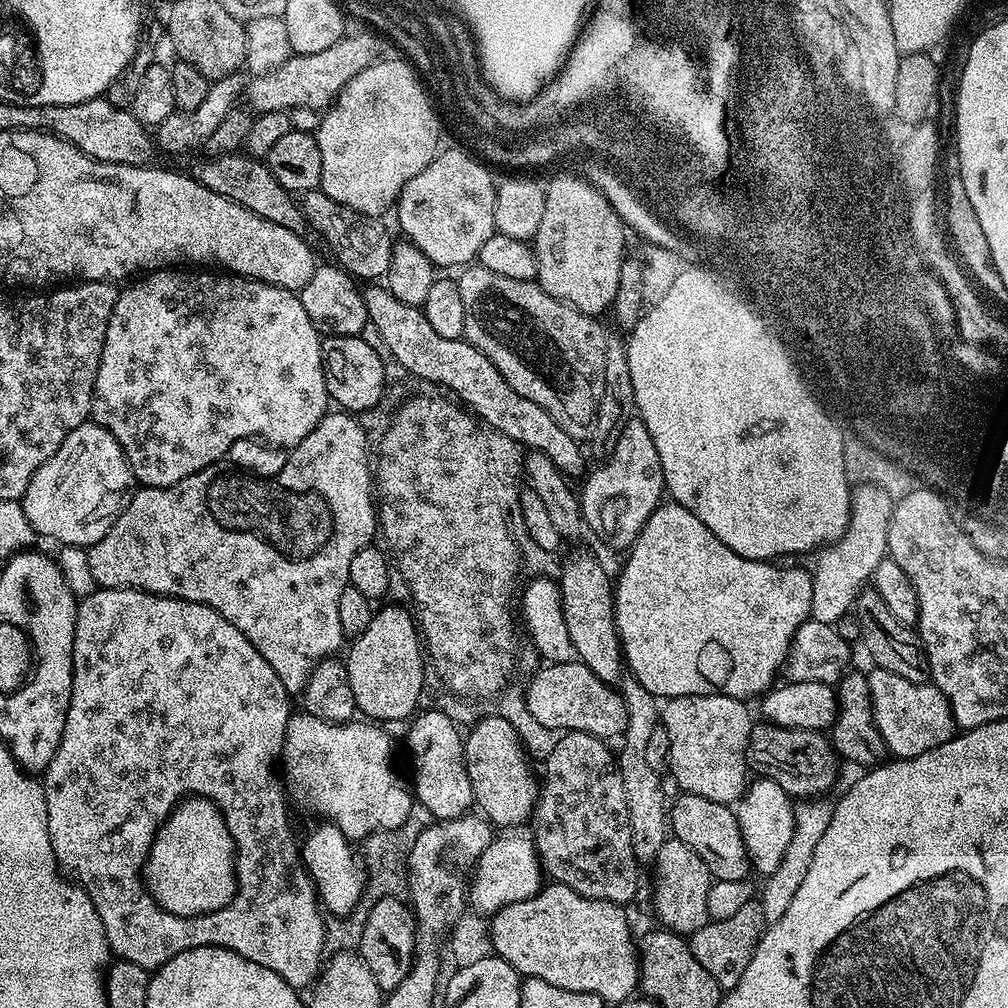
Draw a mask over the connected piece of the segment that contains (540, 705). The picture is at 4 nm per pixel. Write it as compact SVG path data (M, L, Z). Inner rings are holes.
M579 662L548 664L537 668L531 680L528 681L526 691L530 714L534 714L534 718L538 722L542 722L542 726L559 728L564 732L585 732L591 736L609 738L608 736L619 737L628 721L628 711L620 692L613 685L602 682L602 678L598 678L598 674L594 674L585 664Z

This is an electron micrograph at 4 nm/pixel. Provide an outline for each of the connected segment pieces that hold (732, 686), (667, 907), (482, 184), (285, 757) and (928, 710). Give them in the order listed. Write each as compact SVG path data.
M664 502L654 509L653 513L648 517L647 522L641 528L641 532L637 534L637 538L631 544L630 551L627 553L628 561L624 564L624 569L620 572L620 580L615 581L614 584L614 599L616 602L616 632L620 638L620 648L624 651L624 662L627 671L634 678L638 678L638 682L642 682L642 686L646 686L646 690L650 690L650 694L657 698L671 698L673 696L709 696L710 694L718 694L719 696L729 696L735 700L742 700L745 702L751 701L751 696L756 698L763 697L764 693L769 691L777 683L778 673L784 667L784 660L788 657L788 647L792 641L793 634L798 630L798 626L802 626L804 620L811 617L810 602L812 601L812 573L806 567L804 568L779 568L779 563L769 562L766 560L747 560L738 554L734 554L734 550L730 550L730 546L726 546L709 530L705 524L698 522L698 518L694 518L694 514L690 514L690 510L686 510L680 504L675 502Z
M669 838L658 850L654 861L656 867L656 893L652 896L652 904L656 907L656 916L663 927L670 932L679 932L688 938L692 933L702 930L709 922L706 898L710 898L710 890L714 877L706 862L686 846L686 842Z
M463 147L447 148L437 152L422 174L414 174L406 182L394 205L396 220L408 235L407 243L422 250L432 265L441 269L451 264L471 265L479 257L482 242L496 231L494 206L498 184L488 173L489 165Z
M306 711L288 719L282 753L282 780L286 785L291 803L308 812L317 812L320 818L331 822L342 830L347 840L363 842L372 832L396 828L406 820L404 808L414 804L409 791L410 784L392 769L392 740L376 722L356 724L331 724L322 718L314 718Z
M877 667L871 671L867 678L874 722L893 757L909 760L950 742L957 735L950 702L935 684L915 684L910 682L910 678L901 678L898 674L890 674L890 670Z

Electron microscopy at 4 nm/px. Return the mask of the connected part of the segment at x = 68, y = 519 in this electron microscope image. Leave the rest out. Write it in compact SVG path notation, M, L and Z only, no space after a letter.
M85 422L64 439L62 446L47 462L38 466L34 478L30 478L30 486L26 486L22 503L37 537L49 536L60 546L90 546L102 539L110 526L114 526L122 510L130 506L132 494L137 488L136 475L130 470L126 454L122 446L118 446L114 434L107 432L101 424Z

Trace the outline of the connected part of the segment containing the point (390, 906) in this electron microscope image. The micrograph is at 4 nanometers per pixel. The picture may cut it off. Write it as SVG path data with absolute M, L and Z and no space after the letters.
M398 897L373 899L370 905L372 909L367 909L358 951L366 966L370 966L374 982L378 982L381 990L391 990L410 974L412 960L416 957L416 918L411 907Z

